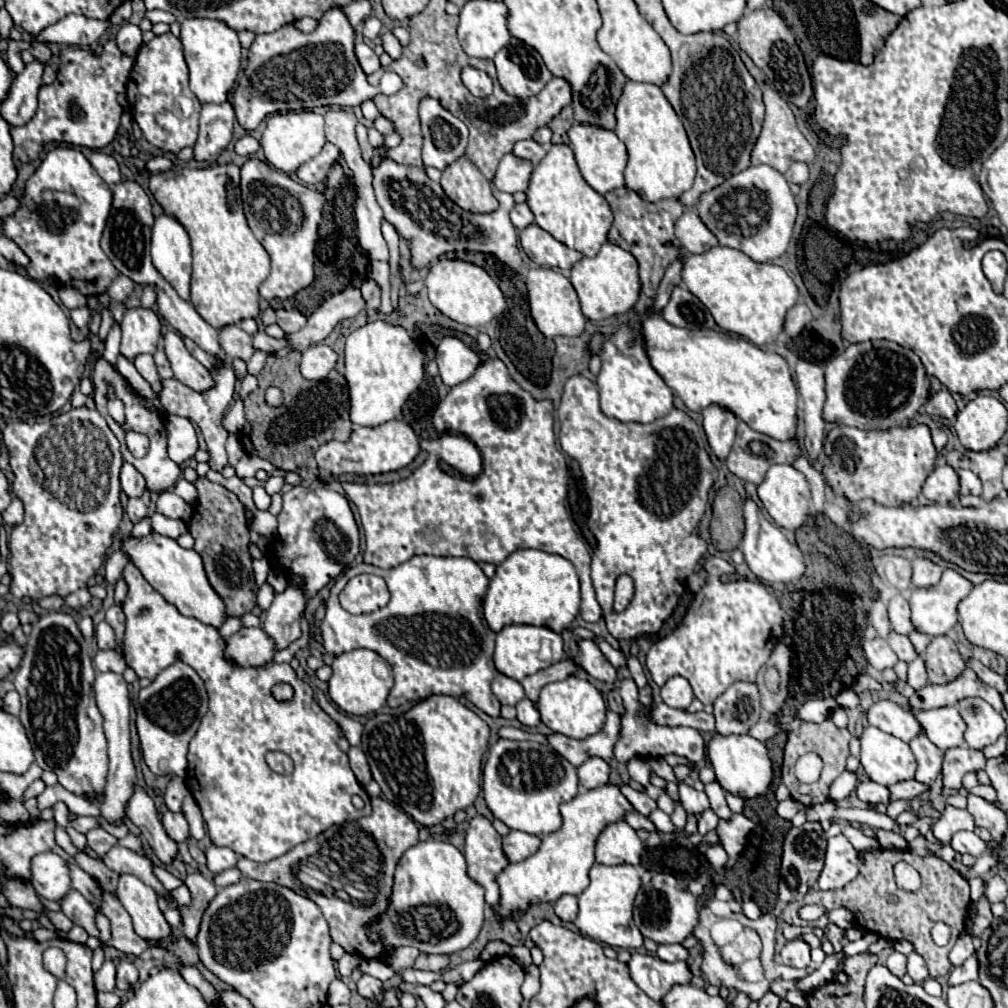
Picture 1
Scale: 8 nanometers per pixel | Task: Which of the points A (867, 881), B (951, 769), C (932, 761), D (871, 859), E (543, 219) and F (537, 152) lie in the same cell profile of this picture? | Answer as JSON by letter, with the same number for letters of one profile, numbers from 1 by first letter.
{"A":1,"B":2,"C":3,"D":1,"E":4,"F":5}

